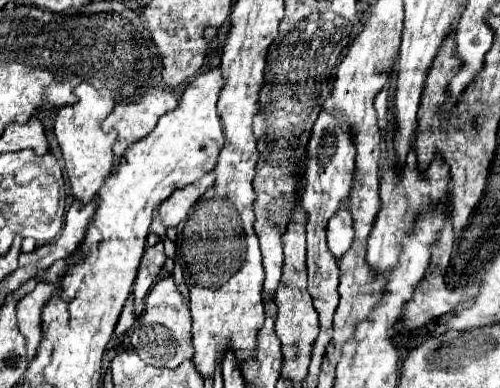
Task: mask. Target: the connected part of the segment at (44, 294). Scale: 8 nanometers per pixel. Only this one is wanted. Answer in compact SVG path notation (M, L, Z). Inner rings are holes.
M37 283L37 287L23 297L17 303L17 321L19 321L19 331L27 339L27 357L31 361L35 357L35 351L39 346L39 315L43 309L43 303L55 295L55 287L51 283Z

